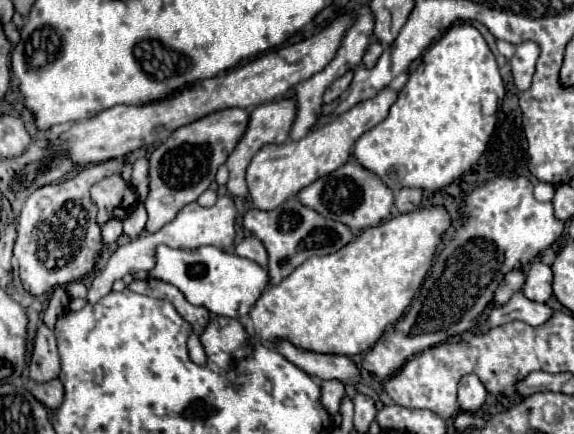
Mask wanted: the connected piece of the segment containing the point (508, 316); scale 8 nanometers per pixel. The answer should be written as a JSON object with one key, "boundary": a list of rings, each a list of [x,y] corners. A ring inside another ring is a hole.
{"boundary":[[[517,291],[505,305],[495,307],[489,313],[483,331],[491,329],[493,325],[503,325],[503,323],[509,323],[509,321],[515,321],[515,319],[537,327],[537,325],[543,325],[551,317],[551,313],[553,313],[553,309],[547,307],[545,303],[529,301],[521,291]]]}

